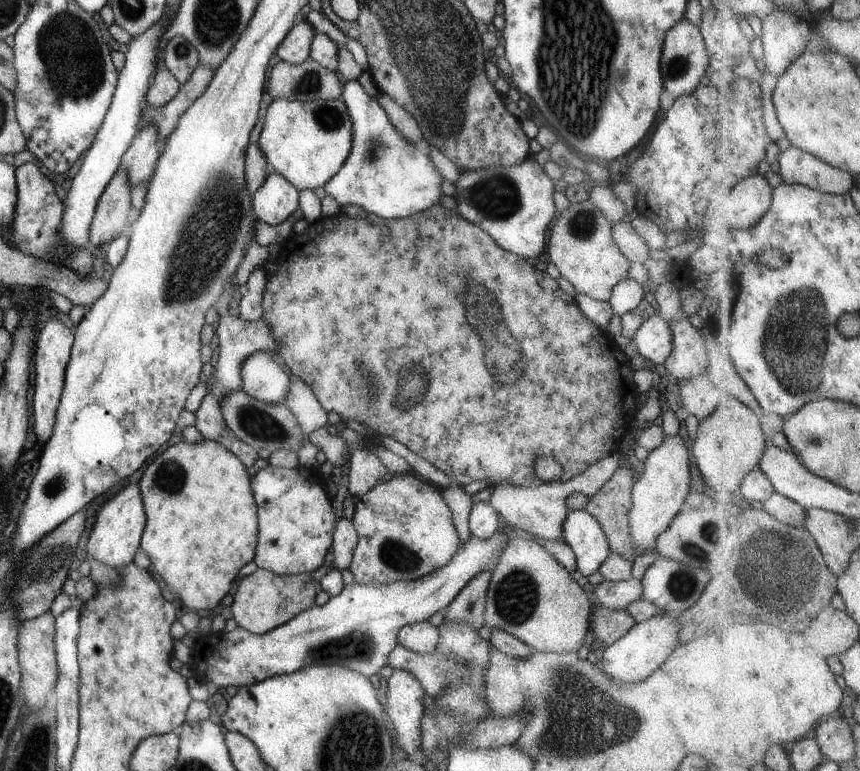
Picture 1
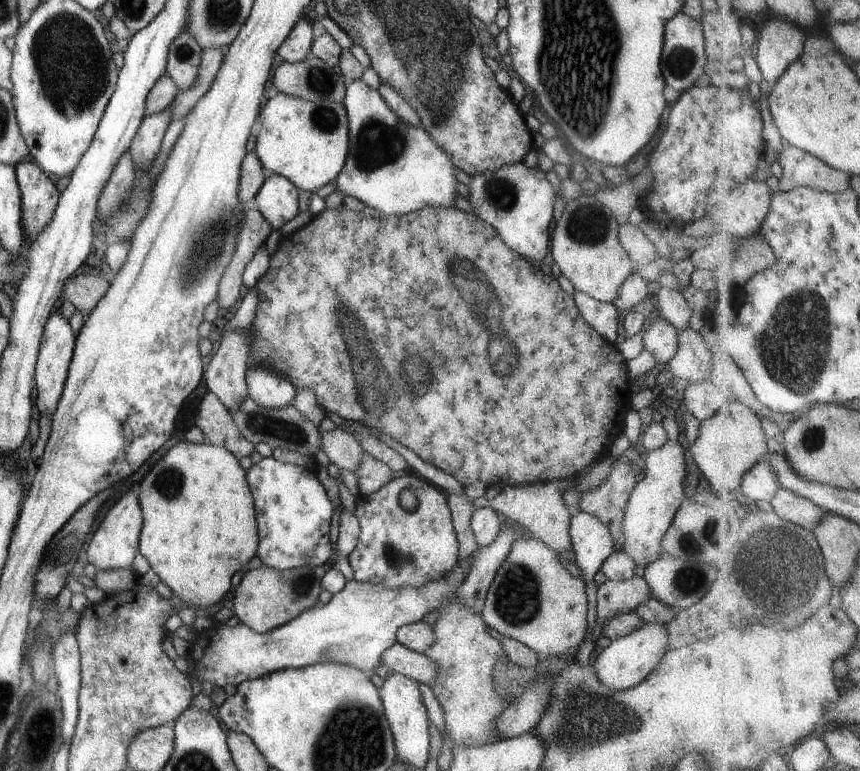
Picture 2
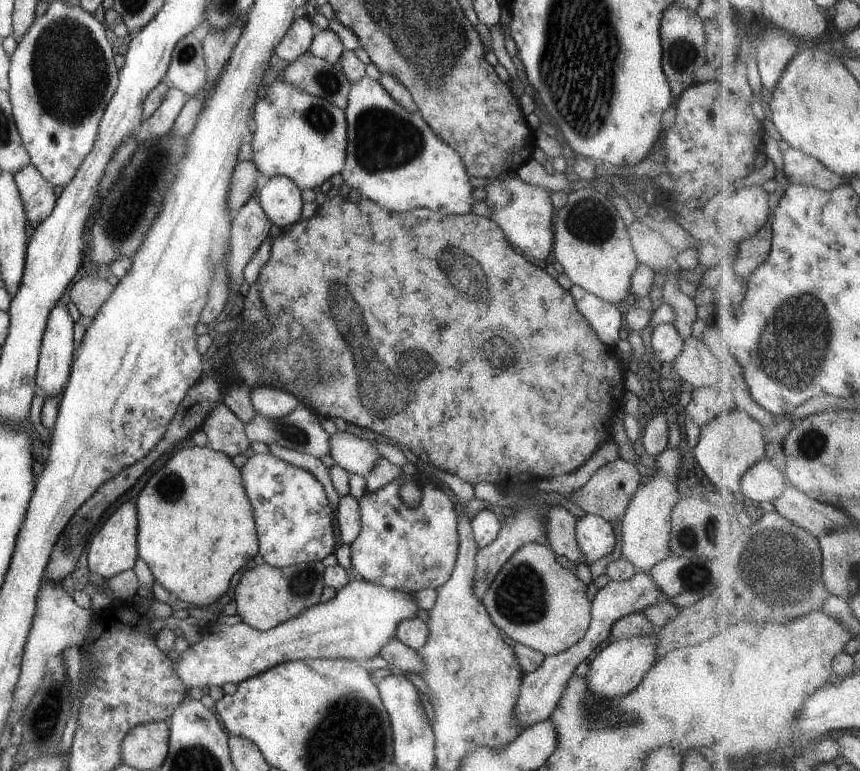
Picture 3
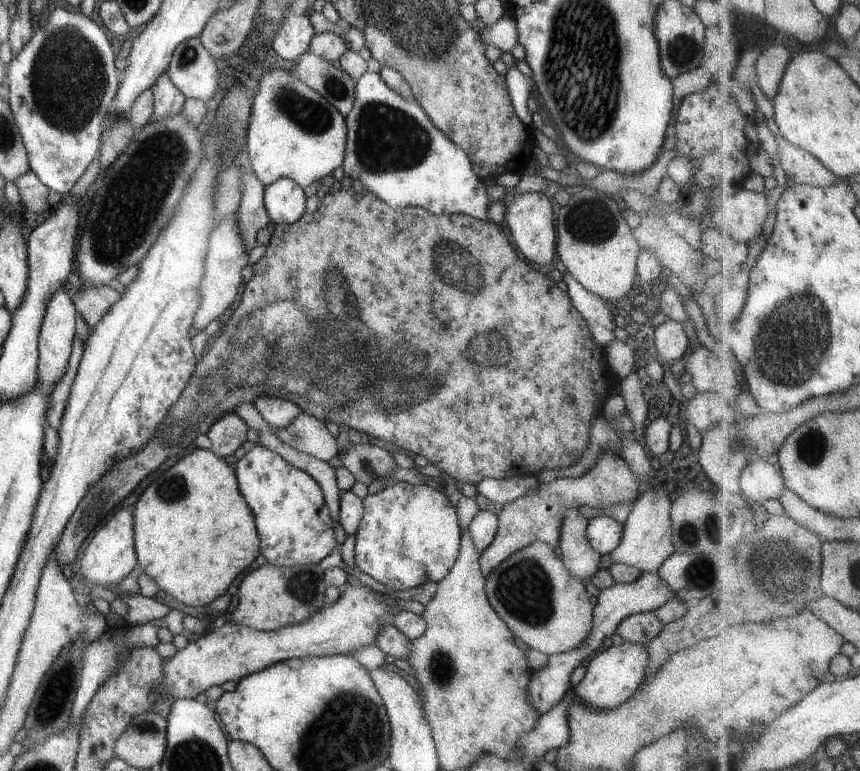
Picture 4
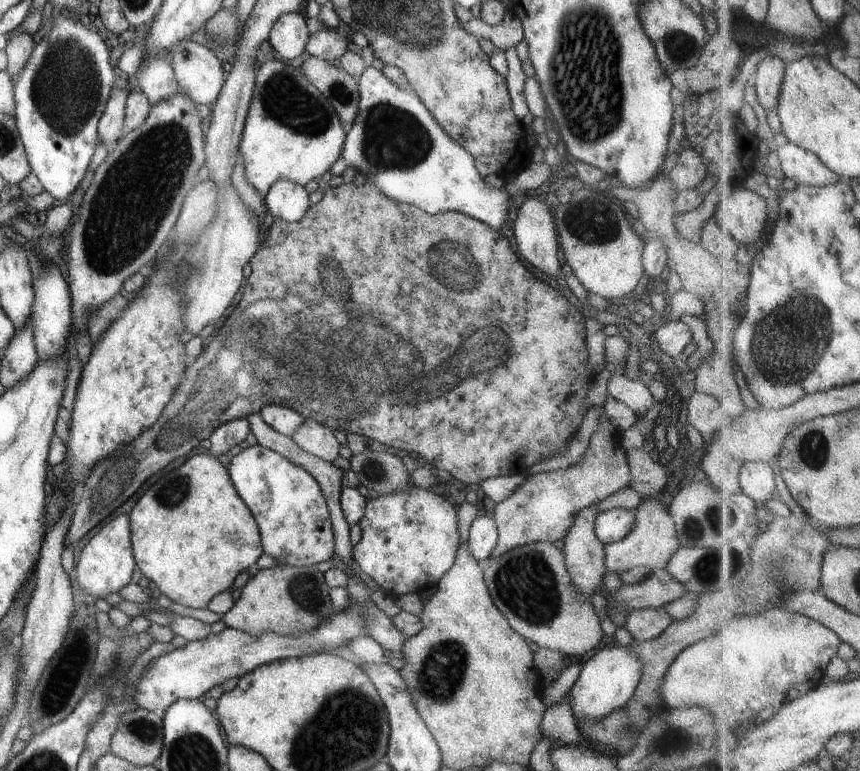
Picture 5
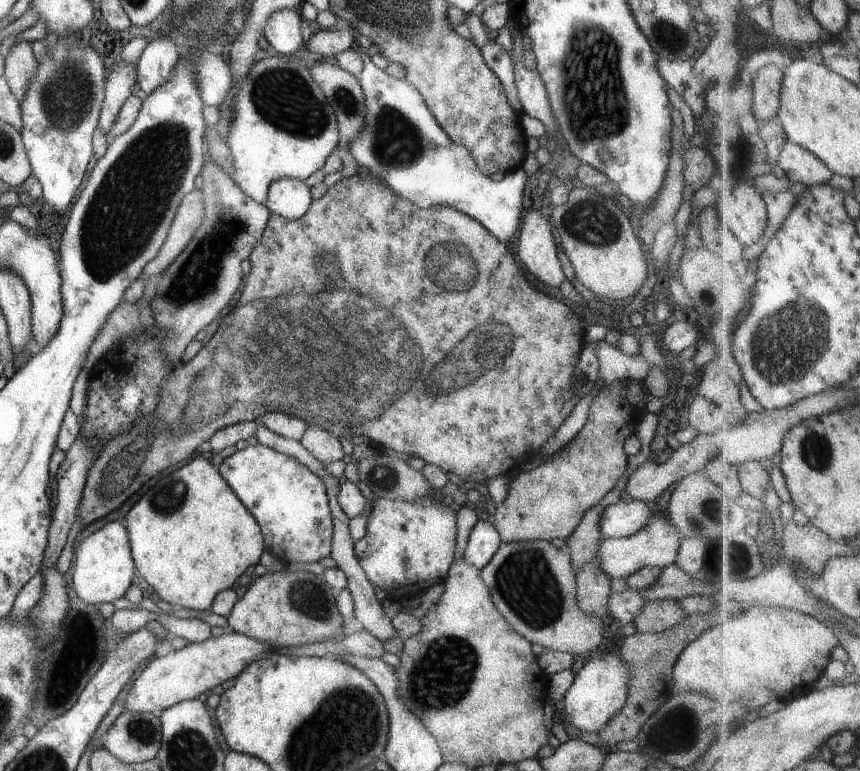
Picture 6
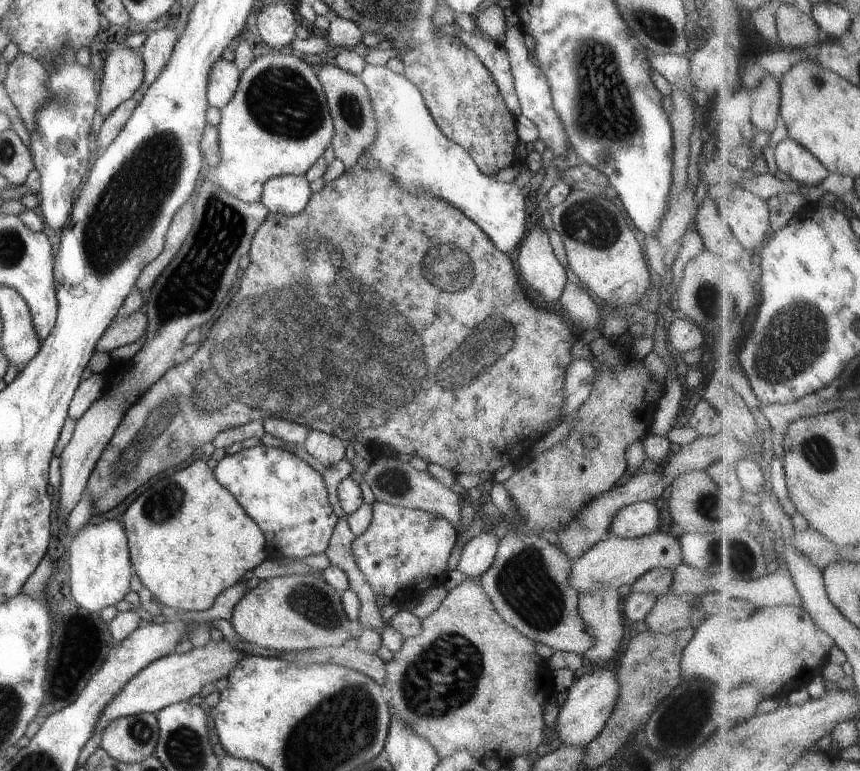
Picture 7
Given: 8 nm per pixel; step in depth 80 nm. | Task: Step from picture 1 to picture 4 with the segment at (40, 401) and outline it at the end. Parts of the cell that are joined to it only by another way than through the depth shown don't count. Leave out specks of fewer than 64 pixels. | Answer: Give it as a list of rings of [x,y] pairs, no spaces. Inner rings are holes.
[[[58,288],[46,302],[44,317],[38,334],[38,359],[36,362],[36,378],[40,384],[55,385],[66,370],[67,359],[71,350],[76,310],[64,288]]]

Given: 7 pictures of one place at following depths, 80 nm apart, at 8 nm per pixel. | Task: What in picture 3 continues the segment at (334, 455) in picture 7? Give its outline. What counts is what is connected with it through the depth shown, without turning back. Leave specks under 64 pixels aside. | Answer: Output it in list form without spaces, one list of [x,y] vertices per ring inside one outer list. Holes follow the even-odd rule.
[[[298,404],[286,415],[277,418],[263,416],[255,411],[251,418],[243,423],[243,426],[249,442],[263,442],[266,445],[275,443],[283,448],[305,453],[316,459],[327,455],[329,452],[328,438],[330,435],[321,429],[319,416],[309,408],[301,406],[301,404]]]

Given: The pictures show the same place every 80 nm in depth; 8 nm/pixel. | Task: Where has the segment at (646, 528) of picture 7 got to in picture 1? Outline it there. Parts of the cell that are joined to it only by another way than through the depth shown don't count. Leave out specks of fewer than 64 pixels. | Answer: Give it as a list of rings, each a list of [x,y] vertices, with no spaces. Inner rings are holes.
[[[585,509],[568,511],[561,525],[561,539],[574,554],[576,570],[585,577],[610,555],[602,528]]]

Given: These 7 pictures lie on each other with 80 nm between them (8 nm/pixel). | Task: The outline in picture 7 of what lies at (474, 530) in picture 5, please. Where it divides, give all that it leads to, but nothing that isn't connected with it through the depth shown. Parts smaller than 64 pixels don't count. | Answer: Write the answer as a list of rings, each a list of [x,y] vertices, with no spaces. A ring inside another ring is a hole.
[[[481,529],[463,546],[456,569],[466,577],[478,579],[492,565],[497,545],[494,532]]]

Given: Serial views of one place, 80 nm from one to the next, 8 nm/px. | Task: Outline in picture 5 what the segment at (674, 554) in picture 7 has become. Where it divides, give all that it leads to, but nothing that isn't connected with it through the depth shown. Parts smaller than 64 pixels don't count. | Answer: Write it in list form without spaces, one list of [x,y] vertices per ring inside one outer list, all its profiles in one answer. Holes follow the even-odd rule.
[[[655,496],[641,498],[634,514],[633,526],[629,532],[617,542],[604,546],[604,565],[606,570],[621,572],[633,567],[641,567],[650,571],[663,569],[669,557],[678,549],[675,527],[668,509],[654,499]]]

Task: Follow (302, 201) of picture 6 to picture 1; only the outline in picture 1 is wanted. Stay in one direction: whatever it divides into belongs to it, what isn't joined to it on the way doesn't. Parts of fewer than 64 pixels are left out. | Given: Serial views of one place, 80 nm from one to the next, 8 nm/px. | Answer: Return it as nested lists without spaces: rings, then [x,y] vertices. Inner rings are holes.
[[[269,172],[252,194],[252,211],[265,224],[283,222],[299,206],[298,190],[280,174]]]

